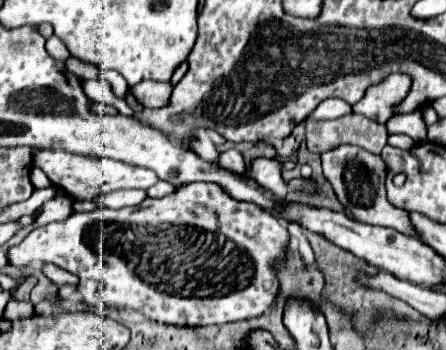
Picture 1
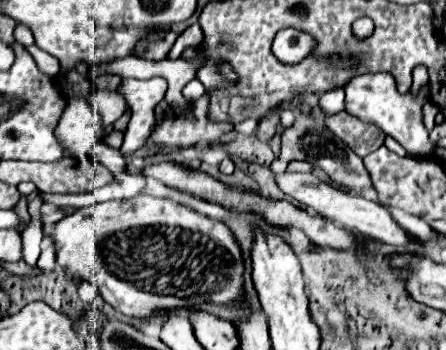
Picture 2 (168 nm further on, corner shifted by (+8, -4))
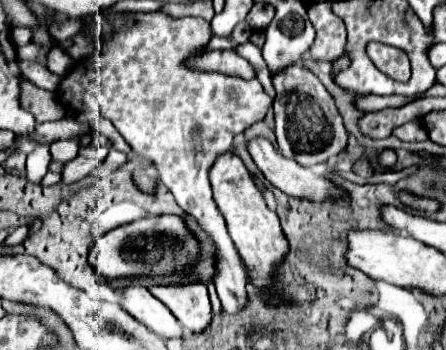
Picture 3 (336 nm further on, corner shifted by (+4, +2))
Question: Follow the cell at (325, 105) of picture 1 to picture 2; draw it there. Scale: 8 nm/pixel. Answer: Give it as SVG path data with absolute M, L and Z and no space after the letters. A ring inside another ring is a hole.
M338 87L338 89L326 91L320 97L320 105L322 105L322 109L324 109L326 115L334 115L334 113L342 111L344 109L344 89Z

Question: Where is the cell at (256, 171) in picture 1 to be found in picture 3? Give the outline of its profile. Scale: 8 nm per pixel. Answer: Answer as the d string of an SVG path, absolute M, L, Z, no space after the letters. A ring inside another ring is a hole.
M302 61L288 67L272 79L276 89L274 115L276 115L276 141L284 157L298 161L304 167L314 167L338 157L348 147L348 133L344 129L342 117L334 105L332 95L324 89L320 79L306 71Z

